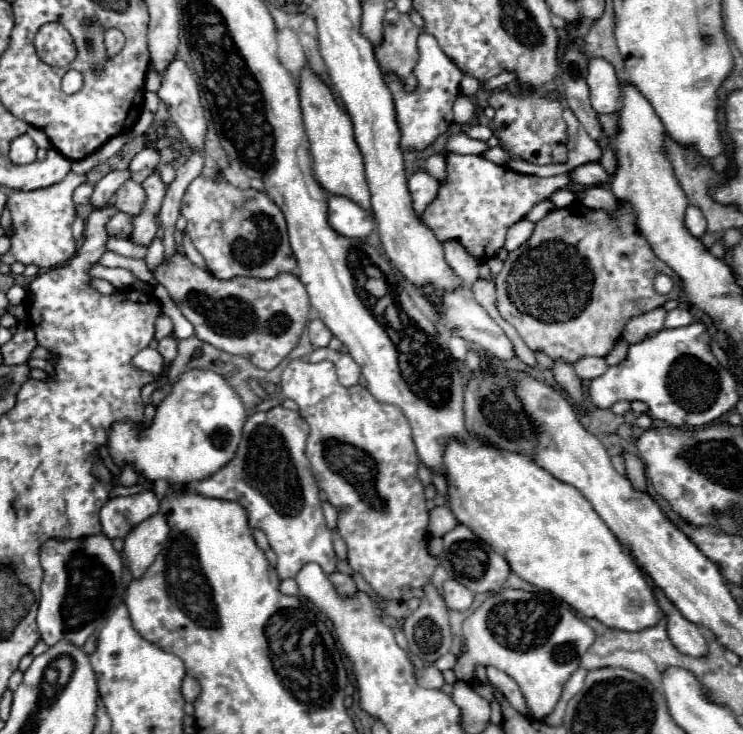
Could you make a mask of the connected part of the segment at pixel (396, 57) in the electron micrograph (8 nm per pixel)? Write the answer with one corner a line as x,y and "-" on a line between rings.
389,9
385,13
383,41
375,47
375,57
383,73
397,75
403,81
405,91
413,91
417,87
417,79
413,75
419,59
417,37
419,29
413,25
409,15
399,13
397,9

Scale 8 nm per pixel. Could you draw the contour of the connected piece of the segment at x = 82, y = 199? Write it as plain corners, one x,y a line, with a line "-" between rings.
81,183
81,185
73,191
73,201
75,201
75,203
89,203
91,193
93,193
93,185

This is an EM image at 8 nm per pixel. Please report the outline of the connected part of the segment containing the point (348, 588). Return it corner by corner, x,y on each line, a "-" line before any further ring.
333,573
331,575
331,581
337,585
337,589
341,593
353,593
357,589
355,583
353,583
353,579
349,575
343,575
343,573

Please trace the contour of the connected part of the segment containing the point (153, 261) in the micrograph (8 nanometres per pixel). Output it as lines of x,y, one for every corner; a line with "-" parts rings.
157,237
157,239
153,239
153,243
151,243
151,245
149,245
149,249
147,249
147,257
145,257
147,267
149,267
149,269
153,269
153,265
157,265
157,261
161,261
163,253
165,253
163,241
161,241
159,237

